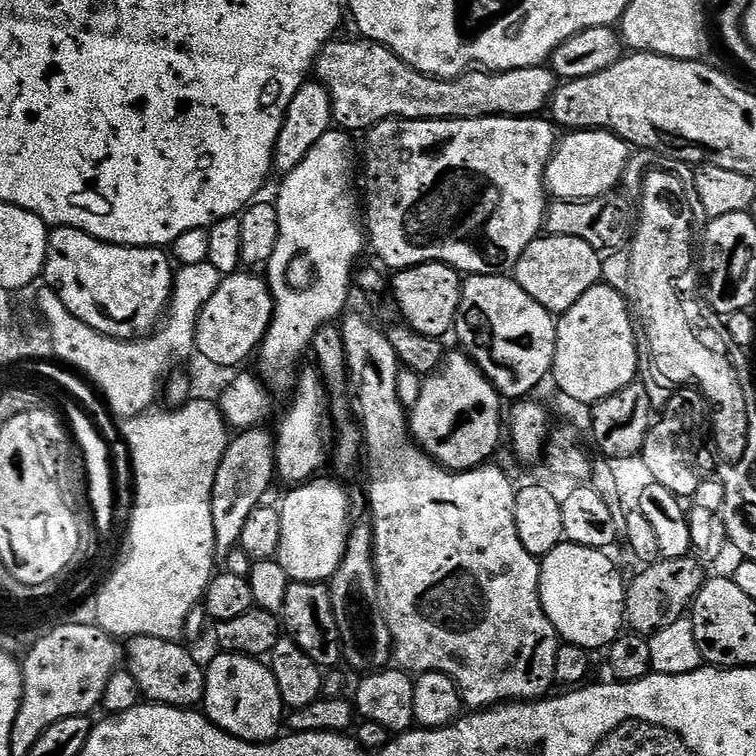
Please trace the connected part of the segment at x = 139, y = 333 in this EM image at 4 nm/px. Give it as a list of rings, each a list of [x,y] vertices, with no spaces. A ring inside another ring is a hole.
[[[52,228],[42,280],[86,326],[115,340],[151,337],[172,302],[174,267],[164,248],[127,248],[107,244],[77,228]]]

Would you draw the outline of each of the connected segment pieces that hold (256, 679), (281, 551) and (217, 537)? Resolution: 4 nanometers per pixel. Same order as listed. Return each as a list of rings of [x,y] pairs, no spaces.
[[[233,652],[216,654],[206,664],[202,712],[221,732],[229,732],[251,744],[277,739],[286,720],[286,705],[271,667],[259,659]]]
[[[313,478],[306,484],[298,484],[287,489],[284,501],[278,504],[282,518],[282,542],[278,542],[278,550],[274,559],[286,570],[289,581],[323,584],[331,581],[338,570],[342,558],[348,549],[348,535],[352,532],[352,500],[348,492],[336,480],[320,480]]]
[[[267,427],[250,428],[233,435],[228,441],[228,449],[218,466],[218,474],[212,483],[212,513],[214,514],[214,542],[216,543],[217,557],[227,558],[230,550],[240,547],[242,530],[246,527],[246,518],[254,514],[256,508],[265,503],[264,495],[268,492],[272,480],[276,475],[276,442],[271,431]]]

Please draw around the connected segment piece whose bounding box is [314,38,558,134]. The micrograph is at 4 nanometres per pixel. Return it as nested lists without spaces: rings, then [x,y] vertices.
[[[355,38],[356,40],[333,39],[324,45],[316,57],[314,76],[332,99],[332,119],[337,129],[349,134],[367,133],[383,120],[469,120],[483,116],[534,116],[549,107],[552,96],[558,87],[557,77],[551,67],[539,64],[526,66],[518,70],[489,72],[487,70],[469,70],[457,76],[455,80],[439,80],[437,76],[427,76],[414,70],[398,54],[373,40]]]

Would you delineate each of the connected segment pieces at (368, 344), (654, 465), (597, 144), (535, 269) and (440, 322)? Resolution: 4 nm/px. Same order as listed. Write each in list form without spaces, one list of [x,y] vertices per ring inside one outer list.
[[[349,311],[343,317],[339,329],[346,342],[350,388],[354,396],[356,392],[356,404],[360,407],[361,421],[359,420],[359,423],[362,425],[362,444],[366,449],[367,459],[368,456],[372,459],[372,485],[368,488],[368,504],[372,507],[370,523],[374,534],[372,557],[376,559],[376,577],[380,583],[378,596],[382,601],[383,611],[386,613],[388,633],[392,635],[392,654],[395,663],[409,674],[421,672],[446,674],[460,688],[460,699],[463,707],[468,710],[487,710],[505,702],[527,702],[547,697],[554,688],[556,678],[554,658],[556,651],[561,646],[561,641],[557,637],[554,626],[546,618],[540,601],[540,560],[531,556],[526,550],[526,546],[522,546],[522,538],[518,538],[518,526],[514,522],[517,485],[512,485],[511,478],[500,468],[481,466],[470,468],[467,472],[453,472],[441,468],[432,457],[421,450],[419,444],[410,435],[410,416],[398,398],[398,374],[402,370],[402,365],[398,354],[394,354],[394,346],[390,346],[383,327],[375,328],[366,317],[351,312]]]
[[[690,386],[675,391],[664,409],[664,420],[649,429],[644,439],[641,461],[655,483],[674,493],[681,500],[690,500],[697,492],[701,477],[697,475],[691,464],[686,461],[692,456],[692,447],[696,444],[696,416],[692,413],[692,403],[699,399],[699,392]]]
[[[572,130],[568,136],[559,141],[556,152],[550,158],[548,169],[544,175],[544,183],[551,195],[556,200],[571,200],[579,202],[581,200],[598,200],[607,197],[608,191],[612,187],[619,185],[624,179],[624,172],[627,169],[627,162],[630,157],[630,145],[613,132],[603,130]]]
[[[541,234],[526,246],[526,250],[522,250],[522,258],[518,258],[514,269],[514,279],[546,311],[563,314],[578,302],[578,298],[582,298],[582,294],[586,294],[586,290],[601,283],[601,261],[597,248],[590,246],[590,242],[582,242],[582,238]]]
[[[419,264],[413,268],[401,268],[391,277],[390,292],[396,295],[399,315],[411,323],[418,332],[427,336],[444,338],[453,331],[456,311],[459,309],[462,276],[445,264]]]

